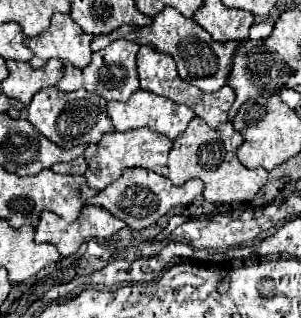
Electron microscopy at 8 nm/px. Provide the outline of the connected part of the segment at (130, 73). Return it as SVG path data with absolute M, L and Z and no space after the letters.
M117 39L109 47L95 51L91 57L91 63L83 69L77 69L73 65L63 65L63 77L55 83L55 87L61 91L73 91L73 89L83 87L91 93L101 95L107 101L111 99L127 101L139 89L139 75L137 75L137 65L135 65L137 51L139 51L139 45L135 41Z

